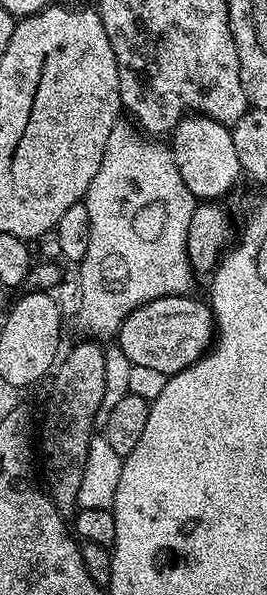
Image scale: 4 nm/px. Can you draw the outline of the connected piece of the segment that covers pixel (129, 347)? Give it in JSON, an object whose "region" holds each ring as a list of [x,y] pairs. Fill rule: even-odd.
{"region":[[[176,296],[174,298],[158,298],[153,300],[142,310],[134,310],[127,319],[123,321],[123,327],[117,335],[117,345],[124,350],[125,356],[129,358],[133,366],[144,366],[145,368],[160,368],[159,350],[167,354],[172,350],[171,367],[172,371],[182,370],[184,366],[189,366],[203,357],[213,338],[213,326],[210,321],[199,310],[191,314],[191,326],[187,322],[179,322],[175,326],[175,331],[170,334],[167,330],[159,327],[159,317],[163,310],[191,310],[195,302],[191,296]]]}

